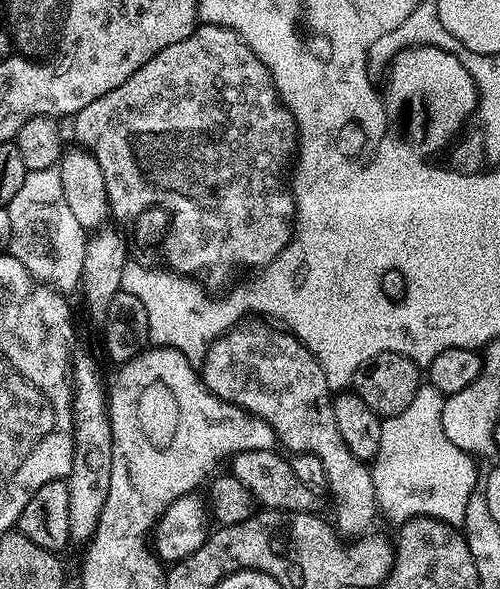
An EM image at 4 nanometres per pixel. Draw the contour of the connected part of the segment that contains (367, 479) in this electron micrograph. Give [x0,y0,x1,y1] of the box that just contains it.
[199,326,378,540]

